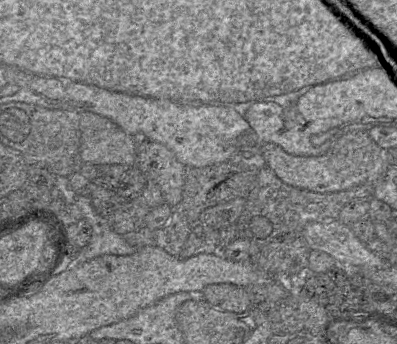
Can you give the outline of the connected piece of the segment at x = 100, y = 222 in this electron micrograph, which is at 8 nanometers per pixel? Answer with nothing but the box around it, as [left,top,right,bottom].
[54,175,138,262]

